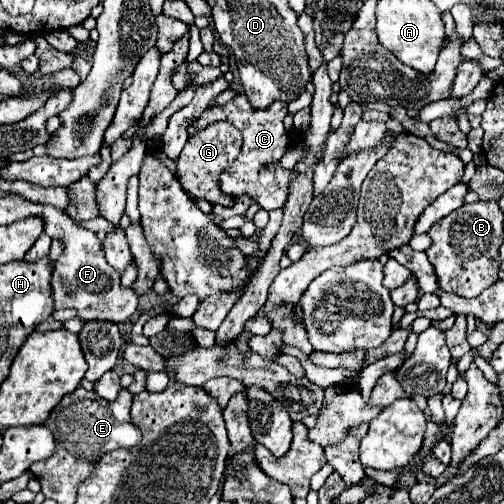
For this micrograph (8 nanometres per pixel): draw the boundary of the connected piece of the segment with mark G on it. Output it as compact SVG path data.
M216 121L208 129L192 135L192 139L188 139L188 143L184 145L180 159L176 161L182 189L188 191L190 195L206 199L210 203L220 203L220 205L232 207L234 199L228 199L228 195L224 195L216 187L216 175L220 175L220 171L224 167L228 167L228 163L232 163L232 159L236 159L236 155L240 153L240 147L242 147L240 131L232 123L226 123L226 121Z

